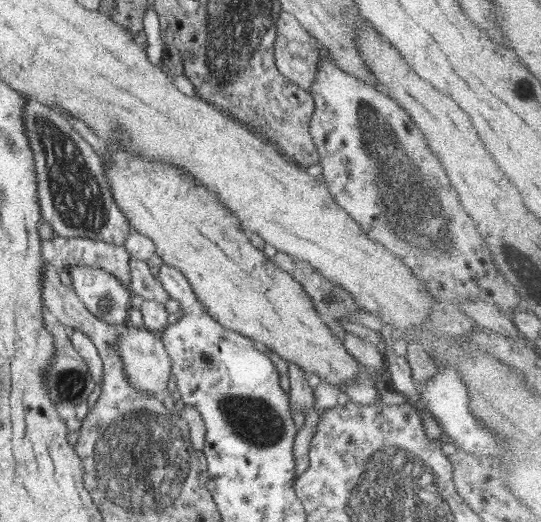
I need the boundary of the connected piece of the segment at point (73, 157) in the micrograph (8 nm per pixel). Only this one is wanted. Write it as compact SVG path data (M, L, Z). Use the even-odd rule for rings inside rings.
M31 98L27 100L27 105L23 109L23 128L27 132L25 136L33 150L32 156L39 188L37 200L39 200L39 210L43 220L51 224L51 228L59 237L93 238L93 240L103 240L103 242L124 246L133 228L127 215L119 209L119 205L113 199L113 191L107 181L106 164L103 158L64 117L37 100Z

